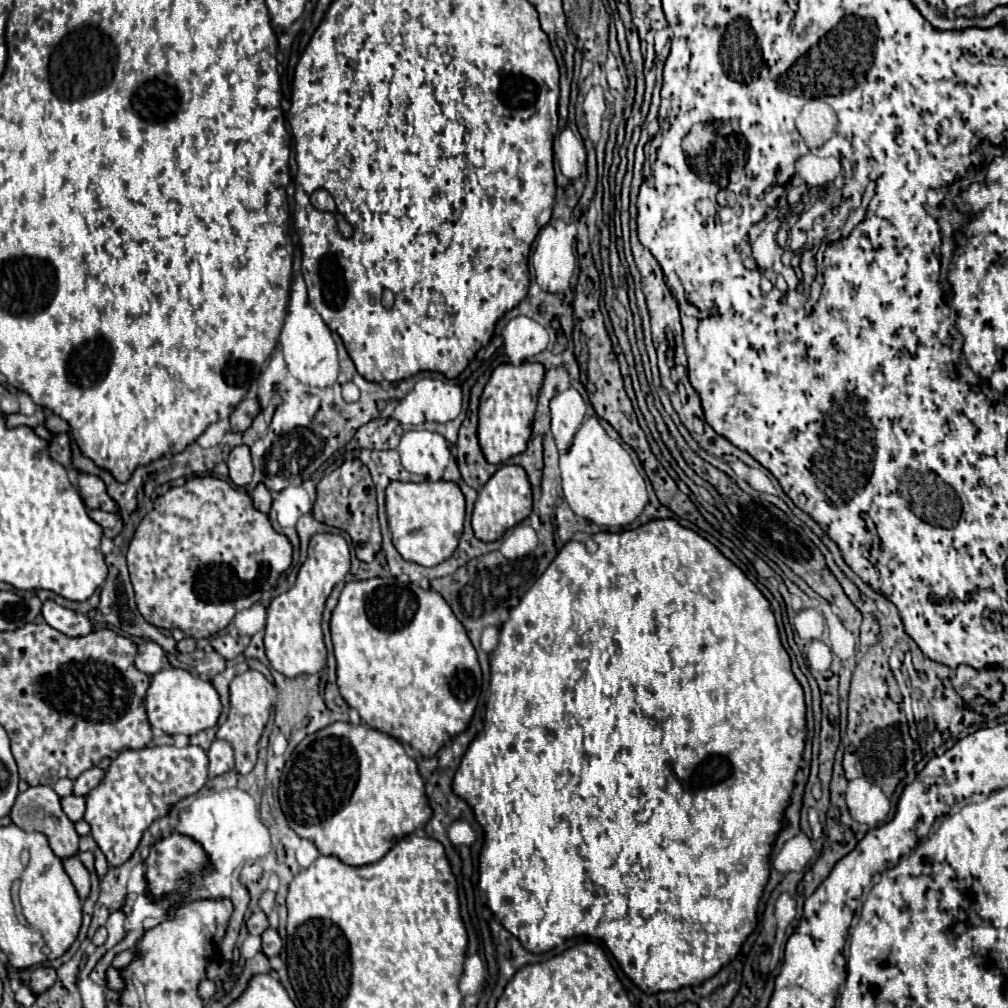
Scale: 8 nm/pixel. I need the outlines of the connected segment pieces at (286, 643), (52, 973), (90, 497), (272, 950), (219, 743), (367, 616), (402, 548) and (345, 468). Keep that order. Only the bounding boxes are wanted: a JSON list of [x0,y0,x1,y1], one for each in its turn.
[[266,534,350,678],[30,966,56,996],[78,474,118,512],[262,928,283,956],[208,740,234,778],[330,578,482,758],[386,482,464,566],[312,458,382,562]]

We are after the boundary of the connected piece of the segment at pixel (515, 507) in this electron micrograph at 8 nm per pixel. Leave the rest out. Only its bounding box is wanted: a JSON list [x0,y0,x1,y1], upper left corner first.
[472,464,532,542]

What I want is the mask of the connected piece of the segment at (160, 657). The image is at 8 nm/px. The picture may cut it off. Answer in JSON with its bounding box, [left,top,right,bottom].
[136,642,168,676]

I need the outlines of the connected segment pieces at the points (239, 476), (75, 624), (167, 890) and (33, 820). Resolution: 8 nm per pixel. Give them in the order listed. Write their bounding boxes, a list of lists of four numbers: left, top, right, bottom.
[[228,446,252,488],[42,600,92,638],[146,834,206,898],[10,786,78,858]]

